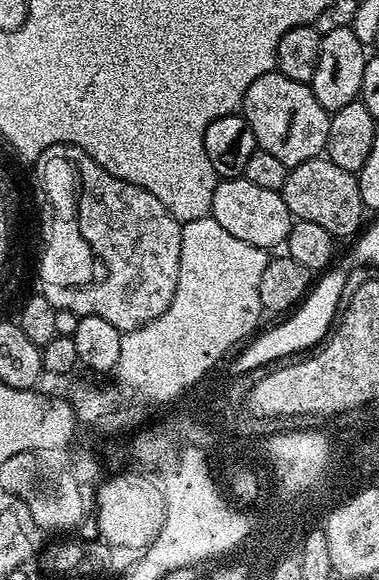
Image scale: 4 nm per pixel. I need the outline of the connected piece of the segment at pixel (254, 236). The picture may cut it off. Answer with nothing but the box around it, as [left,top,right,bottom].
[210,178,294,250]

